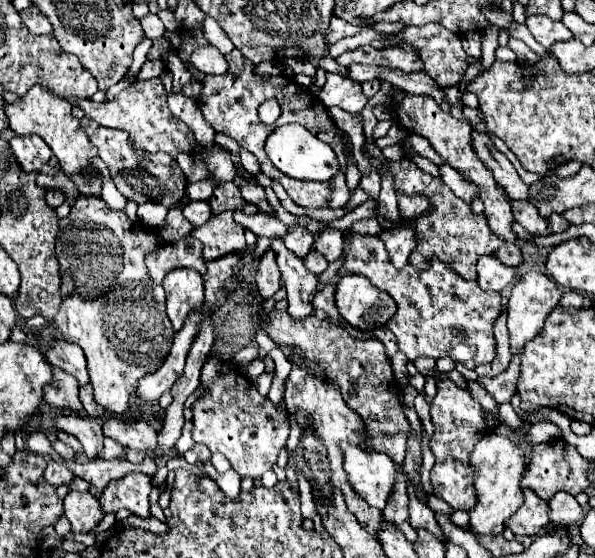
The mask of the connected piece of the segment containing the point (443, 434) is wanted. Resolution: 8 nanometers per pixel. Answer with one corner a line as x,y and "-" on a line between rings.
450,378
438,380
438,394
430,404
430,414
434,422
434,436
430,440
430,450
436,464
430,472
434,494
448,502
454,510
474,508
474,468
470,468
470,452
474,444
488,432
486,410
472,400
468,390
458,388

